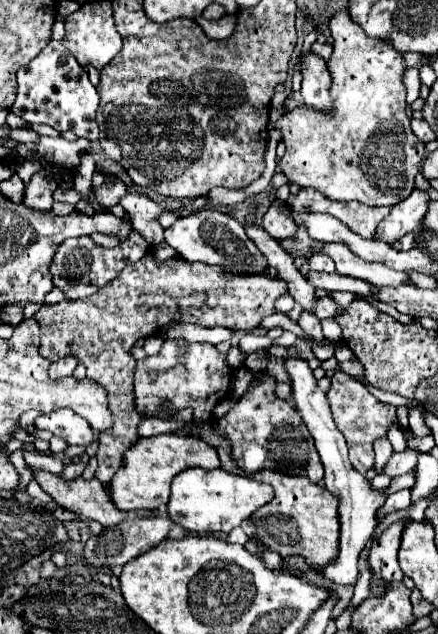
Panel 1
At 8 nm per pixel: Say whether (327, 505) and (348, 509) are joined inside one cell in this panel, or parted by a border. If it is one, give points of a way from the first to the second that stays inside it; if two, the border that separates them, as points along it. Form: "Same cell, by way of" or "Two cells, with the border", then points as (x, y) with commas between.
Two cells, with the border (322, 483), (329, 492), (340, 497), (338, 509), (340, 518), (338, 556), (333, 565), (327, 566), (322, 571)

